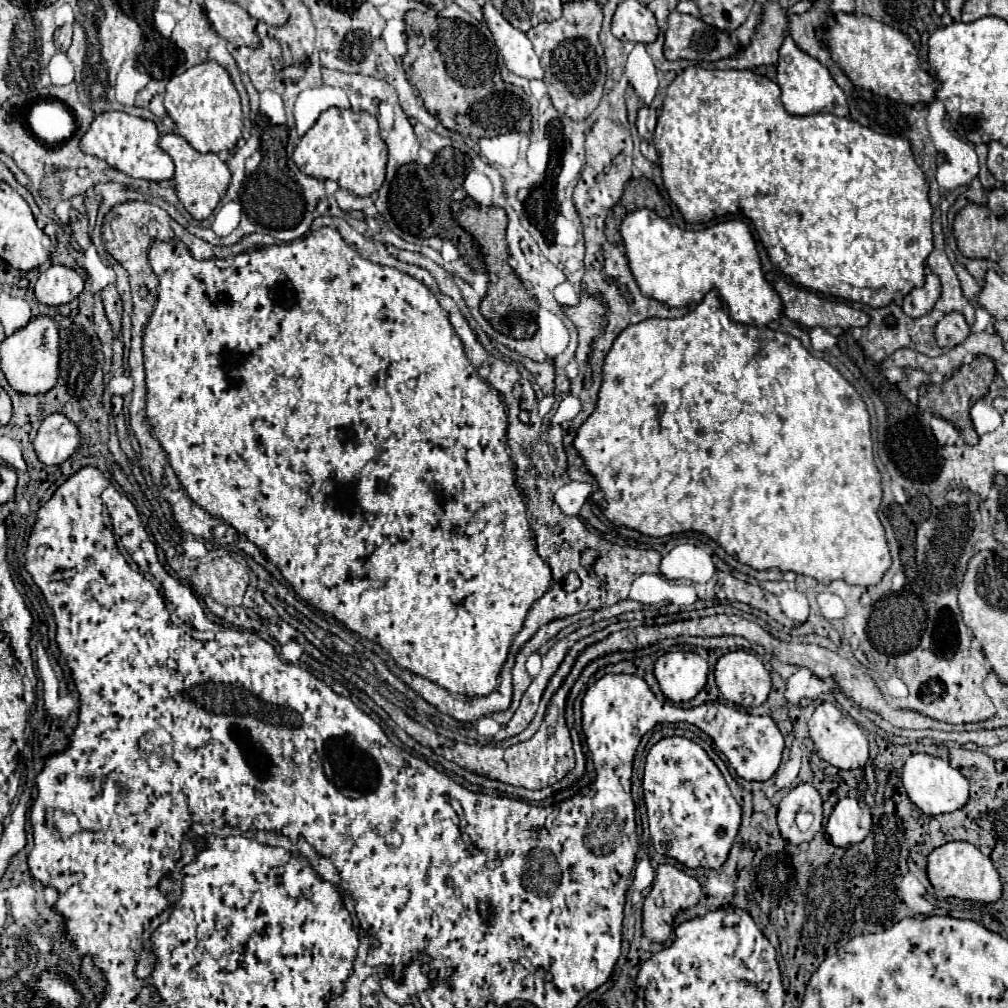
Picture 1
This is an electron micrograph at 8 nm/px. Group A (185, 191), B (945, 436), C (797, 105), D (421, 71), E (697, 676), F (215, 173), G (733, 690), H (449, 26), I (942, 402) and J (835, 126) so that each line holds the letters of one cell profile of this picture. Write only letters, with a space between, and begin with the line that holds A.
A F
B
C
D H
E
G
I
J

